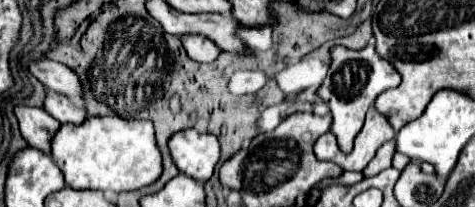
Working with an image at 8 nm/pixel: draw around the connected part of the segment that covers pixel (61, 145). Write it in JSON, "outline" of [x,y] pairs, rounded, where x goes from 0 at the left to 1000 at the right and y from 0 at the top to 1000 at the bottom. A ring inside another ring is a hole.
{"outline":[[[200,556],[183,565],[183,585],[166,604],[133,594],[116,662],[107,671],[107,758],[120,778],[124,816],[145,903],[154,913],[208,913],[208,923],[280,923],[322,884],[339,845],[339,739],[326,700],[322,585],[318,575],[259,575],[259,565],[229,565],[229,556]]]}

